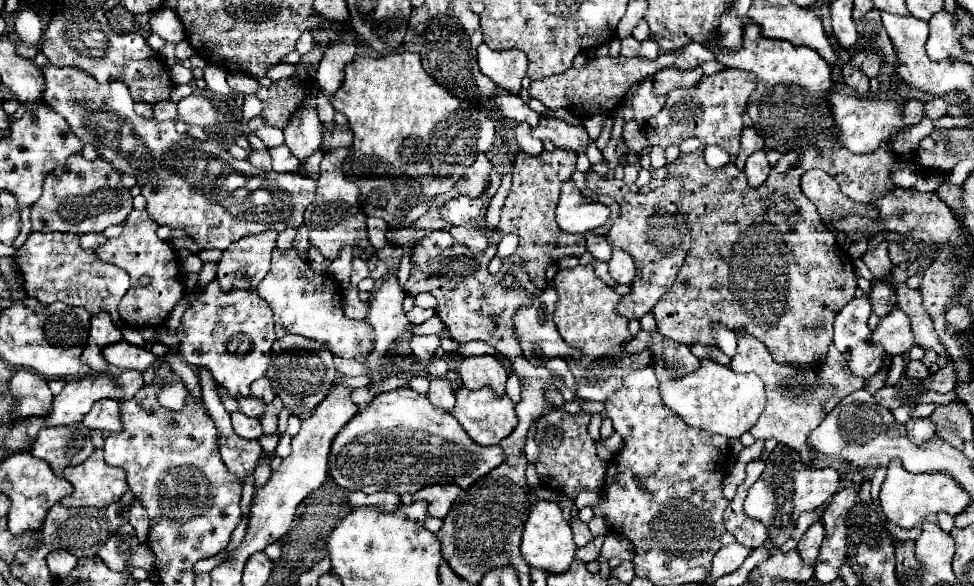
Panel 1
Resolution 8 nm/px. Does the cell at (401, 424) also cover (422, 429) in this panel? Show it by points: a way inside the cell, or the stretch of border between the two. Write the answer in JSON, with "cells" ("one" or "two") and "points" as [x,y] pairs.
{"cells":"one","points":[[412,421]]}

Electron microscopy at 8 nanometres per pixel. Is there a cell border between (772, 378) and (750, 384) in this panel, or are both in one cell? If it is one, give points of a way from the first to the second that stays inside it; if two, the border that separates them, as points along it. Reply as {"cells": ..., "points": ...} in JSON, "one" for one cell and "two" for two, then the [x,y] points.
{"cells":"two","points":[[730,367],[731,370],[738,373],[755,373],[759,375],[764,384],[766,404],[764,405],[763,413],[750,431]]}

